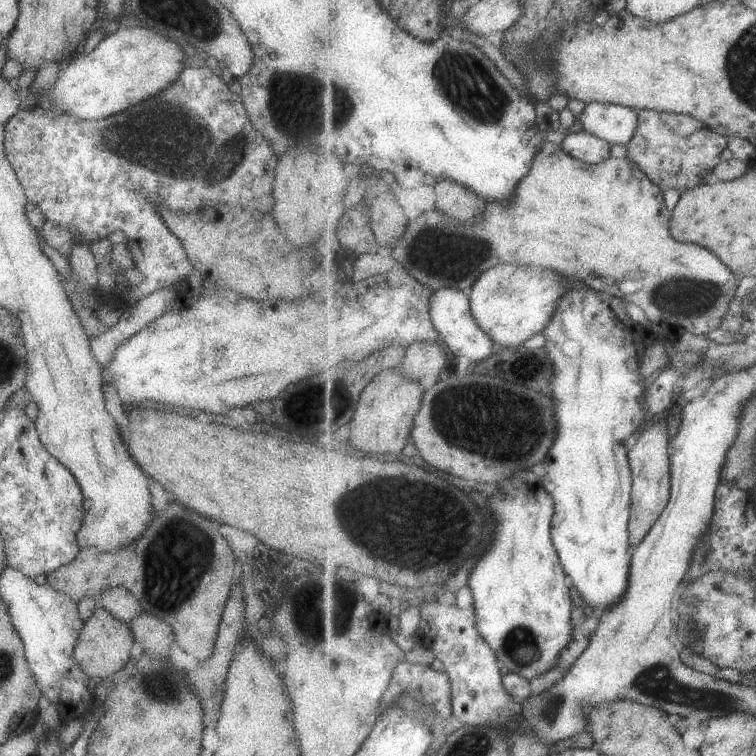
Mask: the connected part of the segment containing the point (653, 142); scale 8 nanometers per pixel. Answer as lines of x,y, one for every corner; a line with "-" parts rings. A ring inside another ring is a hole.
636,110
639,126
635,136
627,142
628,159
639,164
641,170
664,191
677,188
684,193
708,182
715,167
722,161
721,152
728,148
727,136
715,132
701,120
685,114
659,114
655,110

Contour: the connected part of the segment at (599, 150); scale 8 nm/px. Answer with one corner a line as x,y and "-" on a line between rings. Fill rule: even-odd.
582,130
565,136
563,150
587,164
597,164
611,157
612,144
594,134

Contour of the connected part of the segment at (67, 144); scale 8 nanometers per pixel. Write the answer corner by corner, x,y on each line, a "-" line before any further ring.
205,64
201,67
183,67
179,78
173,84
169,84
163,92
159,92
159,94
155,94
155,96
107,118
79,120
79,118
65,113
51,117
43,115
43,111
39,106
32,108
31,111
19,108
5,123
3,148
5,158
9,161
26,196
26,202
31,202
38,206
41,214
48,222
66,228
75,243
89,245
97,240
107,238
115,231
123,232
127,236
125,241
127,242
129,252
131,252
133,264
143,274
143,280
131,287
129,292
130,304
133,304
147,294
151,294
155,290
177,286
179,280
188,278
193,272
193,268
187,260
185,250
181,246
179,239
174,234
171,234
169,228
163,224
163,220
161,220
161,216
157,212
159,204
167,206
171,212
175,212
175,210
191,212
191,210
197,210
197,208
203,208
203,206
213,206
213,204
221,202
221,204
241,206
241,208
258,210
262,213
270,213
274,204
272,182
274,181
275,165
277,164
278,157
271,150
267,140
251,126
240,96
229,91
227,84
219,77
218,70
211,70

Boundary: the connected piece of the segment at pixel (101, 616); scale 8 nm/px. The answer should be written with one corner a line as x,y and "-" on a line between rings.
94,607
93,612
81,627
73,650
73,660
87,678
106,679
119,672
130,659
129,650
133,644
130,628
117,620
104,608

